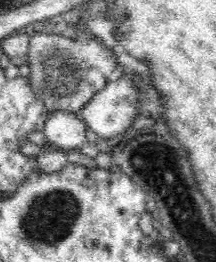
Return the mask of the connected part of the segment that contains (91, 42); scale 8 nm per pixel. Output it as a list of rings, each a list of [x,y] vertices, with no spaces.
[[[82,20],[84,25],[73,37],[41,31],[29,40],[25,64],[30,68],[30,74],[27,76],[30,92],[37,100],[43,102],[49,114],[61,111],[76,115],[78,110],[83,110],[84,106],[120,72],[115,48],[108,47],[102,40],[98,40],[85,22],[88,20]]]

